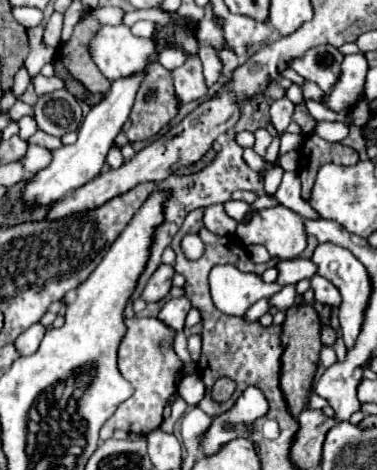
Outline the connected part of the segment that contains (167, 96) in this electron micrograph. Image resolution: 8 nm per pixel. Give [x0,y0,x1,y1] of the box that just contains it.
[116,63,178,147]

